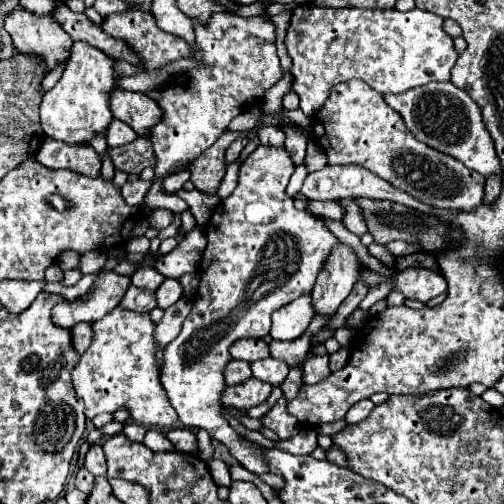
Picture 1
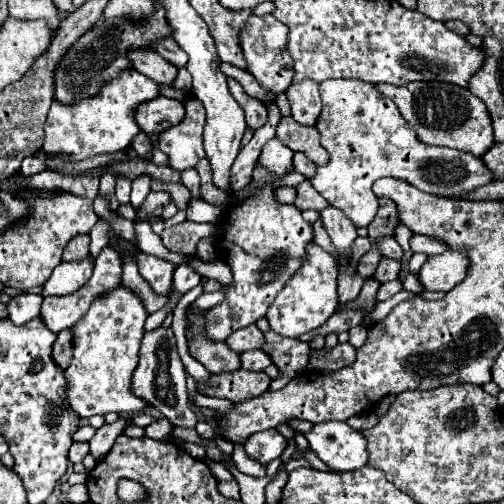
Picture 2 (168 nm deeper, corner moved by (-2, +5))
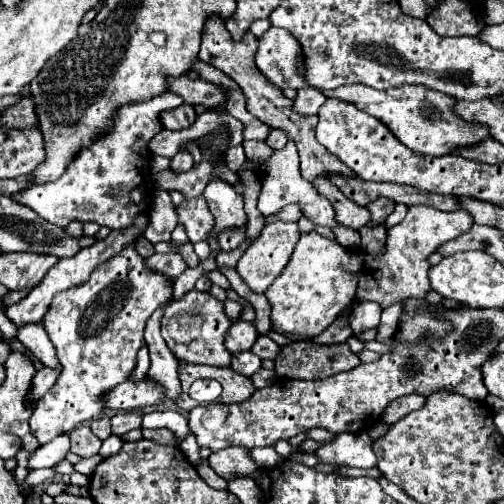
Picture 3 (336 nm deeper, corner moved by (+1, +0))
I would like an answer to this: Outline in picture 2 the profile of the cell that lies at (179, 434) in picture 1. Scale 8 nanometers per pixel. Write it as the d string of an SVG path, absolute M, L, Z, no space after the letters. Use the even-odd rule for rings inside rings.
M161 418L145 428L145 436L153 440L167 440L167 434L171 432L171 422L167 418Z

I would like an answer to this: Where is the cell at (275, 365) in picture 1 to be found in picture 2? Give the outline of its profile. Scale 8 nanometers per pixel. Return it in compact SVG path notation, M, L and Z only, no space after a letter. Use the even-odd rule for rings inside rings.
M247 350L241 354L241 368L245 370L265 370L271 358L263 350Z

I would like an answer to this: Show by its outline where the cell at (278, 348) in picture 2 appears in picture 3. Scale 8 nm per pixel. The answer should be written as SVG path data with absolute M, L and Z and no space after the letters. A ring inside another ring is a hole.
M260 335L252 347L252 353L258 355L260 359L272 359L274 361L280 355L280 345L274 343L270 337Z

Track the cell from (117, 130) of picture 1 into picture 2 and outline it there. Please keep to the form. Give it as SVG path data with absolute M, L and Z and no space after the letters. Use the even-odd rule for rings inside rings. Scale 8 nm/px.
M141 132L141 134L135 138L135 144L133 144L131 148L135 148L135 152L137 152L139 158L151 160L151 156L153 156L153 144L151 144L151 140L147 138L145 132Z

